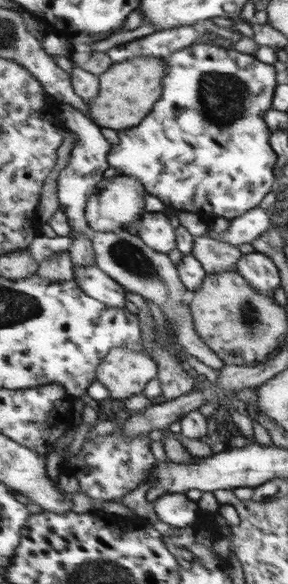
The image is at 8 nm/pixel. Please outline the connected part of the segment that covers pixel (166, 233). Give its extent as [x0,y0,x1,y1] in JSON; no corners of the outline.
[138,212,177,254]

